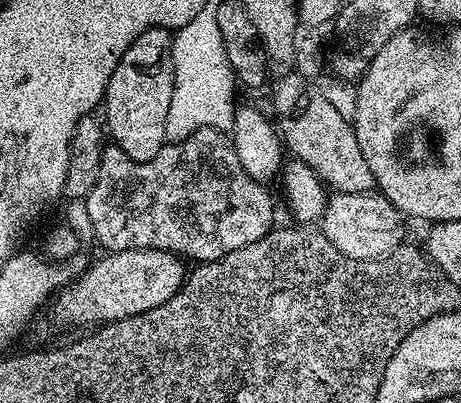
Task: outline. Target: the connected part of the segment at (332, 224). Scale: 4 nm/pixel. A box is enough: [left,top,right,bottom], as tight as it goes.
[322,191,405,261]

